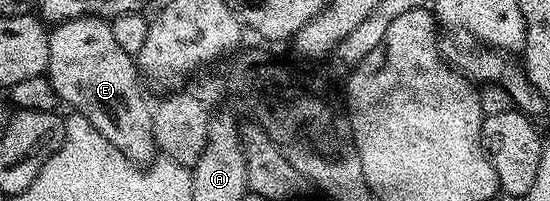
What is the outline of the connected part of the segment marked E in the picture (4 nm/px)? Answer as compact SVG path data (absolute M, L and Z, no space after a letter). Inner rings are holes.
M78 16L75 20L64 20L53 25L50 32L50 49L48 50L48 66L46 67L48 79L56 90L59 101L63 105L71 104L71 109L77 110L116 150L120 150L139 166L154 163L156 149L154 135L152 134L151 101L146 101L142 93L144 81L138 71L135 57L124 54L123 48L116 43L116 34L112 34L110 20L100 16Z

